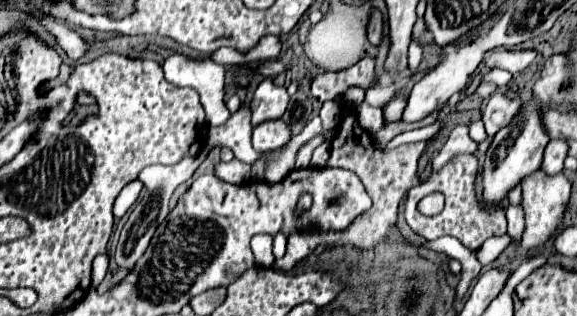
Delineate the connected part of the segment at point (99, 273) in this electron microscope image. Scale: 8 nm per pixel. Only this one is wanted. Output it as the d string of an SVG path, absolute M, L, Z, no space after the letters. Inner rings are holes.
M102 253L92 263L92 287L98 287L100 285L100 281L106 275L106 271L108 271L108 255Z

